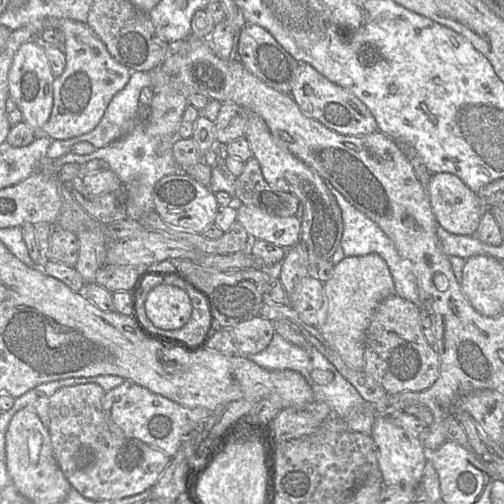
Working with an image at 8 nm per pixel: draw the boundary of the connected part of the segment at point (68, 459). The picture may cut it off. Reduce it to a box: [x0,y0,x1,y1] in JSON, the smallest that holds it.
[47,383,170,501]

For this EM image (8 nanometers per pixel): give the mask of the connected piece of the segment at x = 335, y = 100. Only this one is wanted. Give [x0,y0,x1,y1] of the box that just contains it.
[289,63,378,135]

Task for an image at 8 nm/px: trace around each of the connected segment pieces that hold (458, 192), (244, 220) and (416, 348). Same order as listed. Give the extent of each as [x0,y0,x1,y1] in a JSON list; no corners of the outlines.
[[427,172,484,235],[237,208,301,249],[364,294,439,395]]

